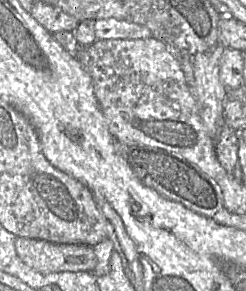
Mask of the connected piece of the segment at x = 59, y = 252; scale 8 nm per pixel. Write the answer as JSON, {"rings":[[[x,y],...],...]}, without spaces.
{"rings":[[[17,237],[18,257],[33,270],[50,274],[55,272],[91,272],[97,266],[97,256],[89,245],[59,244],[41,239]]]}

